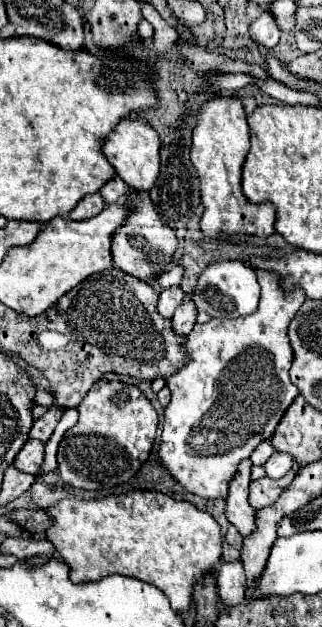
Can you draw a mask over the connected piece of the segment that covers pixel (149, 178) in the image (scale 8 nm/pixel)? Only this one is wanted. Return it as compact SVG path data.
M122 119L116 129L108 135L102 153L116 169L118 177L134 191L150 191L160 173L160 137L142 119Z

